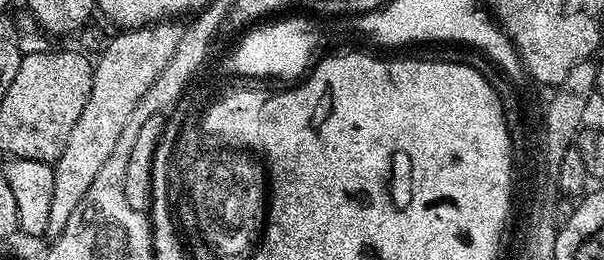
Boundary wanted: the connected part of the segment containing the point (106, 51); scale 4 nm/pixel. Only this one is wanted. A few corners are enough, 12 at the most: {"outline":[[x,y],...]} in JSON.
{"outline":[[184,27],[103,44],[86,109],[52,168],[55,237],[166,69]]}

